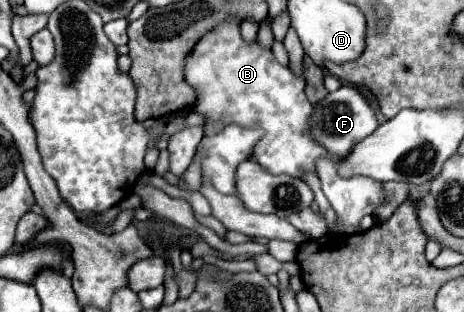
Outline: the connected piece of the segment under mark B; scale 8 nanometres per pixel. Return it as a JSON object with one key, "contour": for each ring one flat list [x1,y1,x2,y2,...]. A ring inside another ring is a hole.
{"contour":[[228,21,200,39,186,59,186,79,198,89,194,111,204,113,208,121,222,121,224,125,240,123,266,131,252,159,274,175,288,173,302,177,304,171,314,171,318,157,324,157,324,151,312,143,308,131,308,119,314,109,304,95,304,79,296,79,288,67,280,65,270,49,262,49,258,43,248,45,240,37,236,21]]}

